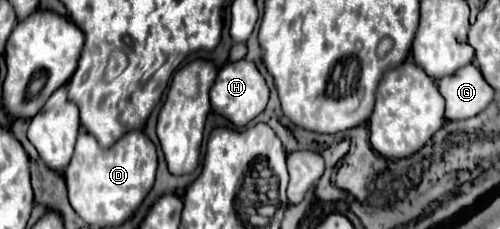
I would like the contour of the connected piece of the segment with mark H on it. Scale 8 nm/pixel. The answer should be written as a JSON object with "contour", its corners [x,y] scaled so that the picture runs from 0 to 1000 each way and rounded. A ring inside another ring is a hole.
{"contour":[[[476,262],[476,271],[452,271],[436,332],[428,376],[420,384],[420,445],[424,445],[424,480],[444,498],[448,515],[456,515],[468,550],[492,550],[500,524],[508,524],[536,445],[536,376],[524,341],[524,323],[516,314],[512,279],[500,262]]]}

